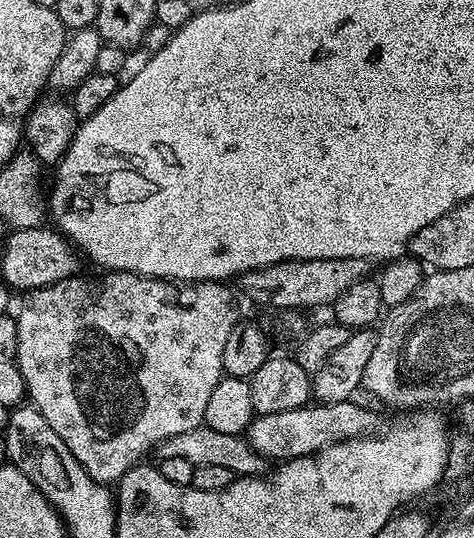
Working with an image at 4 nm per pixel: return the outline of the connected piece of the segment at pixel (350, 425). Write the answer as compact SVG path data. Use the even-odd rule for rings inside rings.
M353 399L331 404L311 402L305 408L284 410L281 414L255 415L244 433L244 439L267 462L310 458L322 453L328 446L336 446L357 436L369 436L379 427L378 416L372 409L361 408L354 403Z

